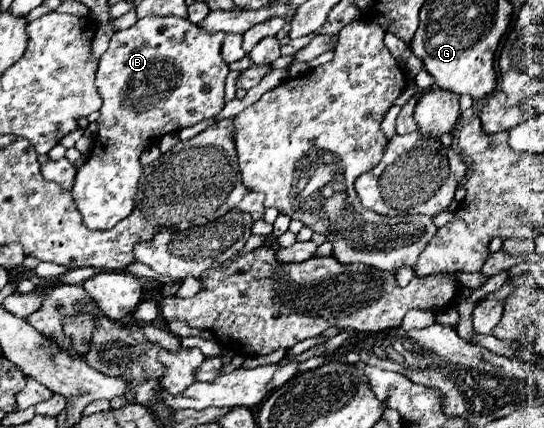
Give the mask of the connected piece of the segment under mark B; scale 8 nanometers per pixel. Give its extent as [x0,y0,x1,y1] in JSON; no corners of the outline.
[72,16,228,230]

